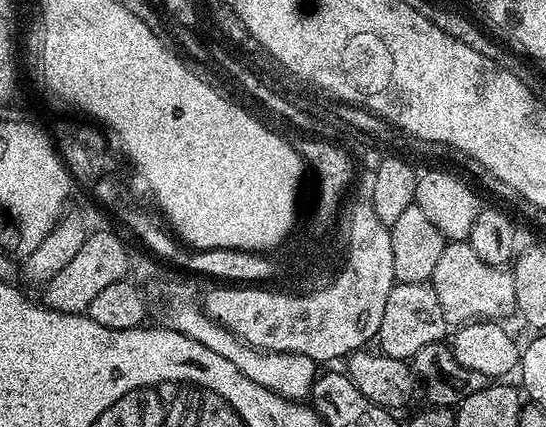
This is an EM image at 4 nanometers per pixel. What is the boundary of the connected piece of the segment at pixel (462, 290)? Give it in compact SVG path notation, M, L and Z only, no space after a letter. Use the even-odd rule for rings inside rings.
M455 240L444 246L444 254L436 262L429 283L440 298L440 310L444 310L447 325L461 326L470 321L501 321L501 316L515 311L516 286L514 277L505 267L497 268L483 262L476 255L476 250L466 240Z

